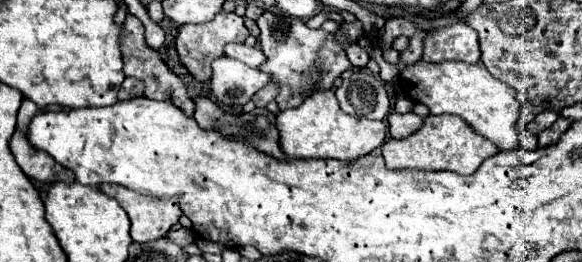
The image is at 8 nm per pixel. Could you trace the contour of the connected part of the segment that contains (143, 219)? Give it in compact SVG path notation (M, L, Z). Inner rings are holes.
M101 184L99 190L109 198L115 198L129 214L133 242L159 240L179 222L181 208L173 202L141 196L117 184Z

